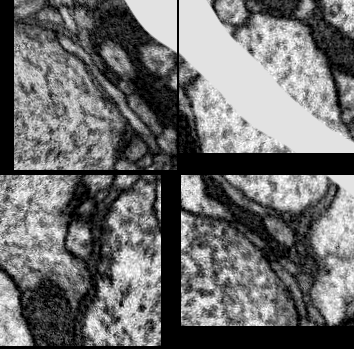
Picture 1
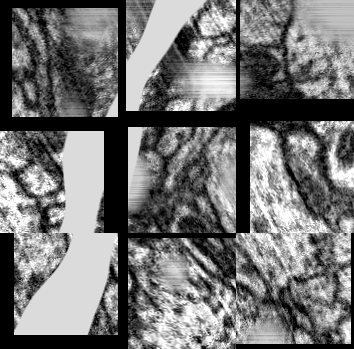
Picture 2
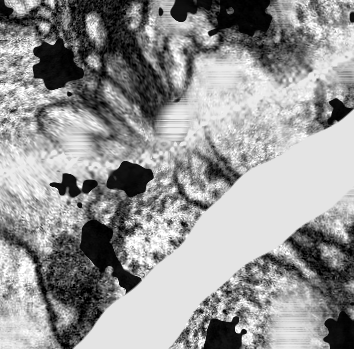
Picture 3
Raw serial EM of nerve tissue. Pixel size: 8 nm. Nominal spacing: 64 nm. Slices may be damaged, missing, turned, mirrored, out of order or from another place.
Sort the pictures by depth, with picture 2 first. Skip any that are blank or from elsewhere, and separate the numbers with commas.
2, 3, 1

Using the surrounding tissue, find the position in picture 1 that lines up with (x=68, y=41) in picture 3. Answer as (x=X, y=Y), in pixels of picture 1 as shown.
(x=89, y=62)

